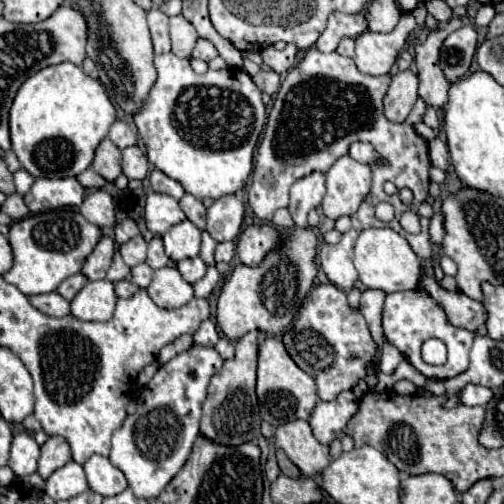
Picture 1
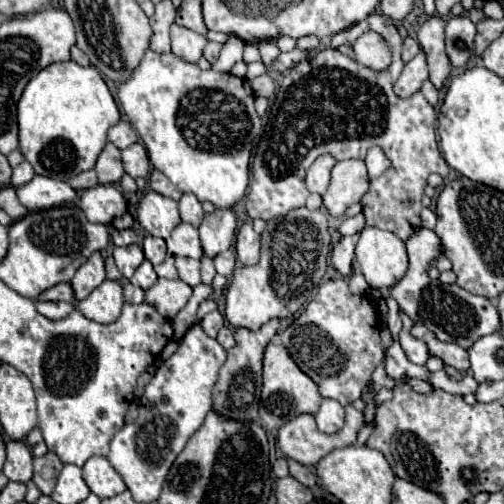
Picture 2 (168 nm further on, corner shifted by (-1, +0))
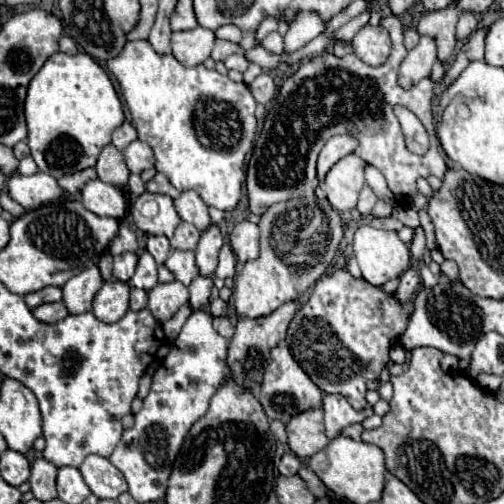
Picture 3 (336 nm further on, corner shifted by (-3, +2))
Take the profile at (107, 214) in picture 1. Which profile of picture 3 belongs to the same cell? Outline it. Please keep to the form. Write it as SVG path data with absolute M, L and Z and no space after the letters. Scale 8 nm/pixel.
M99 179L89 181L83 187L81 195L83 195L81 203L85 205L85 209L89 209L91 213L95 213L99 217L121 219L127 211L127 201L125 201L123 193L117 187L103 183Z

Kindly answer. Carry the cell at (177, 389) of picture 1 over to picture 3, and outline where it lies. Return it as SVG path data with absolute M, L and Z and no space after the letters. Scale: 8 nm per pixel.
M205 311L191 313L169 347L161 367L155 371L151 391L143 399L141 411L135 415L135 425L123 433L109 457L109 461L123 473L129 493L139 503L159 501L165 497L167 479L185 435L191 425L207 413L211 397L225 379L229 341L213 329L211 319L213 317Z

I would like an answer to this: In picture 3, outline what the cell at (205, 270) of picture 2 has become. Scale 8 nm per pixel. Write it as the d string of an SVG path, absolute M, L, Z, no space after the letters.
M197 277L195 281L191 281L187 289L189 289L189 307L193 311L199 311L207 307L209 303L209 295L213 289L213 277Z

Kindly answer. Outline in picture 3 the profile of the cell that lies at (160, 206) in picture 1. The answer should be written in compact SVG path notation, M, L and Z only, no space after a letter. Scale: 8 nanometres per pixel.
M143 193L131 207L131 217L137 229L147 235L165 235L173 237L175 227L181 223L181 217L175 211L173 199L167 195Z

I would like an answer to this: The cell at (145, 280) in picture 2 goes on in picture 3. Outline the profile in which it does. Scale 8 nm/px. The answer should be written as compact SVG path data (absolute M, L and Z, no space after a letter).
M143 251L135 269L135 275L129 279L131 287L143 289L143 291L151 291L157 285L157 263L151 257L151 253Z

